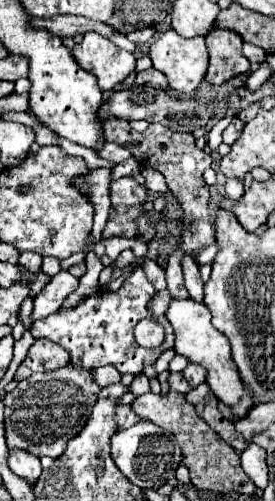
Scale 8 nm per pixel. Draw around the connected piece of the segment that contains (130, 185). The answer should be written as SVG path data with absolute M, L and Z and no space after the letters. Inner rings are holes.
M121 177L111 183L111 203L115 215L107 221L103 237L135 237L135 217L141 213L141 205L147 201L147 189L133 177Z

